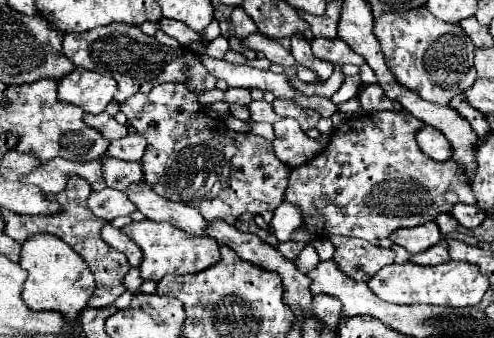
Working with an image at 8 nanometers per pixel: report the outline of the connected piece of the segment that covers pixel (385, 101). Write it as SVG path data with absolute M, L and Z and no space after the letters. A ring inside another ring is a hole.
M372 83L372 85L364 85L358 93L358 101L362 103L362 109L368 113L368 111L394 111L402 105L390 101L378 83Z

